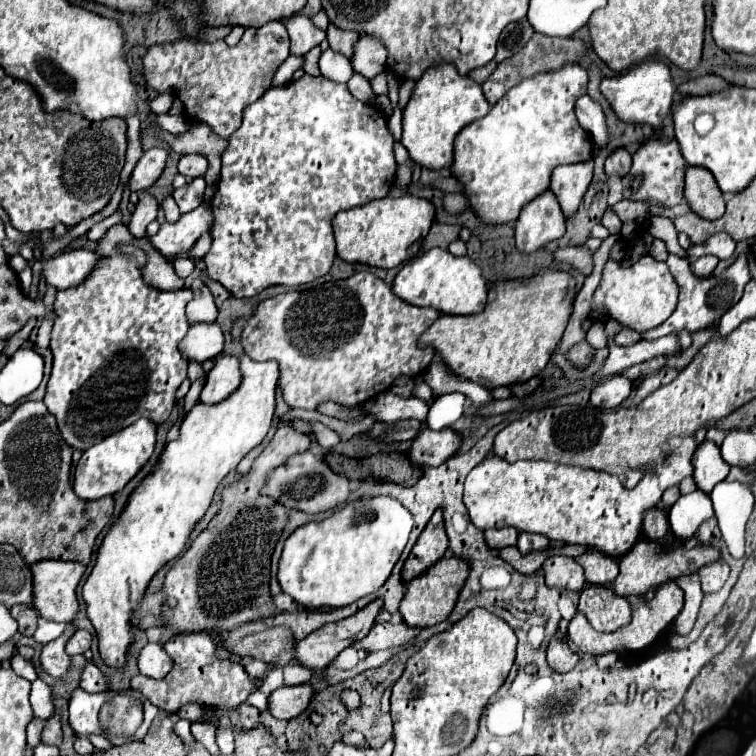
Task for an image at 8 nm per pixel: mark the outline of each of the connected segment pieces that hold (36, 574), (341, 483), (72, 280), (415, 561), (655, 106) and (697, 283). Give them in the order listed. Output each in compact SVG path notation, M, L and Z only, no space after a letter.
M39 560L29 566L33 572L33 608L37 608L39 616L53 622L73 622L79 602L75 588L79 584L79 578L85 572L83 564L77 562L61 562L61 560Z
M299 452L293 454L285 464L269 472L269 478L261 488L261 494L273 498L275 502L283 504L289 510L295 508L307 514L321 514L343 504L349 498L351 490L349 480L345 476L337 476L323 460L315 458L311 452Z
M85 248L67 250L43 262L43 278L49 286L57 290L67 290L71 286L81 284L99 260L101 256L97 252Z
M437 510L435 516L431 516L425 530L421 532L419 540L415 542L409 558L405 560L403 580L409 582L415 576L423 574L429 566L433 566L439 558L443 558L447 546L449 546L449 540L447 540L447 534L445 534L443 510Z
M641 62L621 76L603 78L599 90L607 98L607 102L611 104L619 120L635 122L635 124L649 124L655 130L661 128L663 118L669 114L671 104L673 104L673 94L675 94L669 68L663 62Z
M747 252L739 254L737 260L721 272L721 276L709 276L709 278L697 278L691 268L689 268L689 262L681 256L669 256L667 260L667 266L673 274L673 278L677 280L677 286L679 286L679 304L675 308L675 312L669 316L669 320L665 320L665 324L649 330L649 332L641 332L641 340L657 340L661 336L667 336L671 334L673 330L689 330L689 332L697 332L701 328L707 328L709 324L715 324L719 322L721 314L725 314L733 304L737 304L737 300L741 300L741 294L743 294L743 288L745 284L751 280L749 276L749 268L747 268Z

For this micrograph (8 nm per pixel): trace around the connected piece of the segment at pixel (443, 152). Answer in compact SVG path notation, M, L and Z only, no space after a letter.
M453 64L431 66L417 80L413 94L403 108L403 134L401 144L407 148L413 162L419 166L441 170L453 162L453 140L461 128L473 120L483 118L489 112L489 102L483 96L481 86L469 76L459 76Z

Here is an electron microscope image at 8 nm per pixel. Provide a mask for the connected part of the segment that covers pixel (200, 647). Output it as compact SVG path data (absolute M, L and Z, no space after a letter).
M191 632L191 634L177 634L169 642L165 642L167 654L173 658L173 670L161 678L145 678L145 676L135 676L131 682L131 688L139 690L151 704L157 708L163 708L165 712L173 714L181 706L189 702L199 702L199 704L209 704L217 708L237 708L241 706L247 696L255 690L253 680L245 672L245 668L235 662L235 660L219 660L213 652L213 640L205 632Z

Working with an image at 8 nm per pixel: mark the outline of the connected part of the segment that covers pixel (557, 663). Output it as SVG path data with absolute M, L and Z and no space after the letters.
M553 636L547 648L547 662L553 670L557 672L569 672L577 662L579 662L579 654L573 650L573 646L563 638Z

